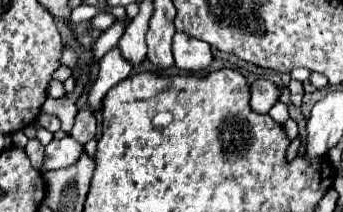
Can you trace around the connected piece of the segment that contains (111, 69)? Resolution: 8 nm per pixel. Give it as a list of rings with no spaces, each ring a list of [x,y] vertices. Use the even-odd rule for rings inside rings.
[[[117,47],[113,51],[109,51],[99,61],[99,77],[97,77],[97,81],[89,89],[89,103],[93,105],[93,111],[101,109],[101,99],[105,97],[105,93],[111,87],[115,87],[121,79],[125,79],[131,73],[131,69],[133,67],[121,57]]]

